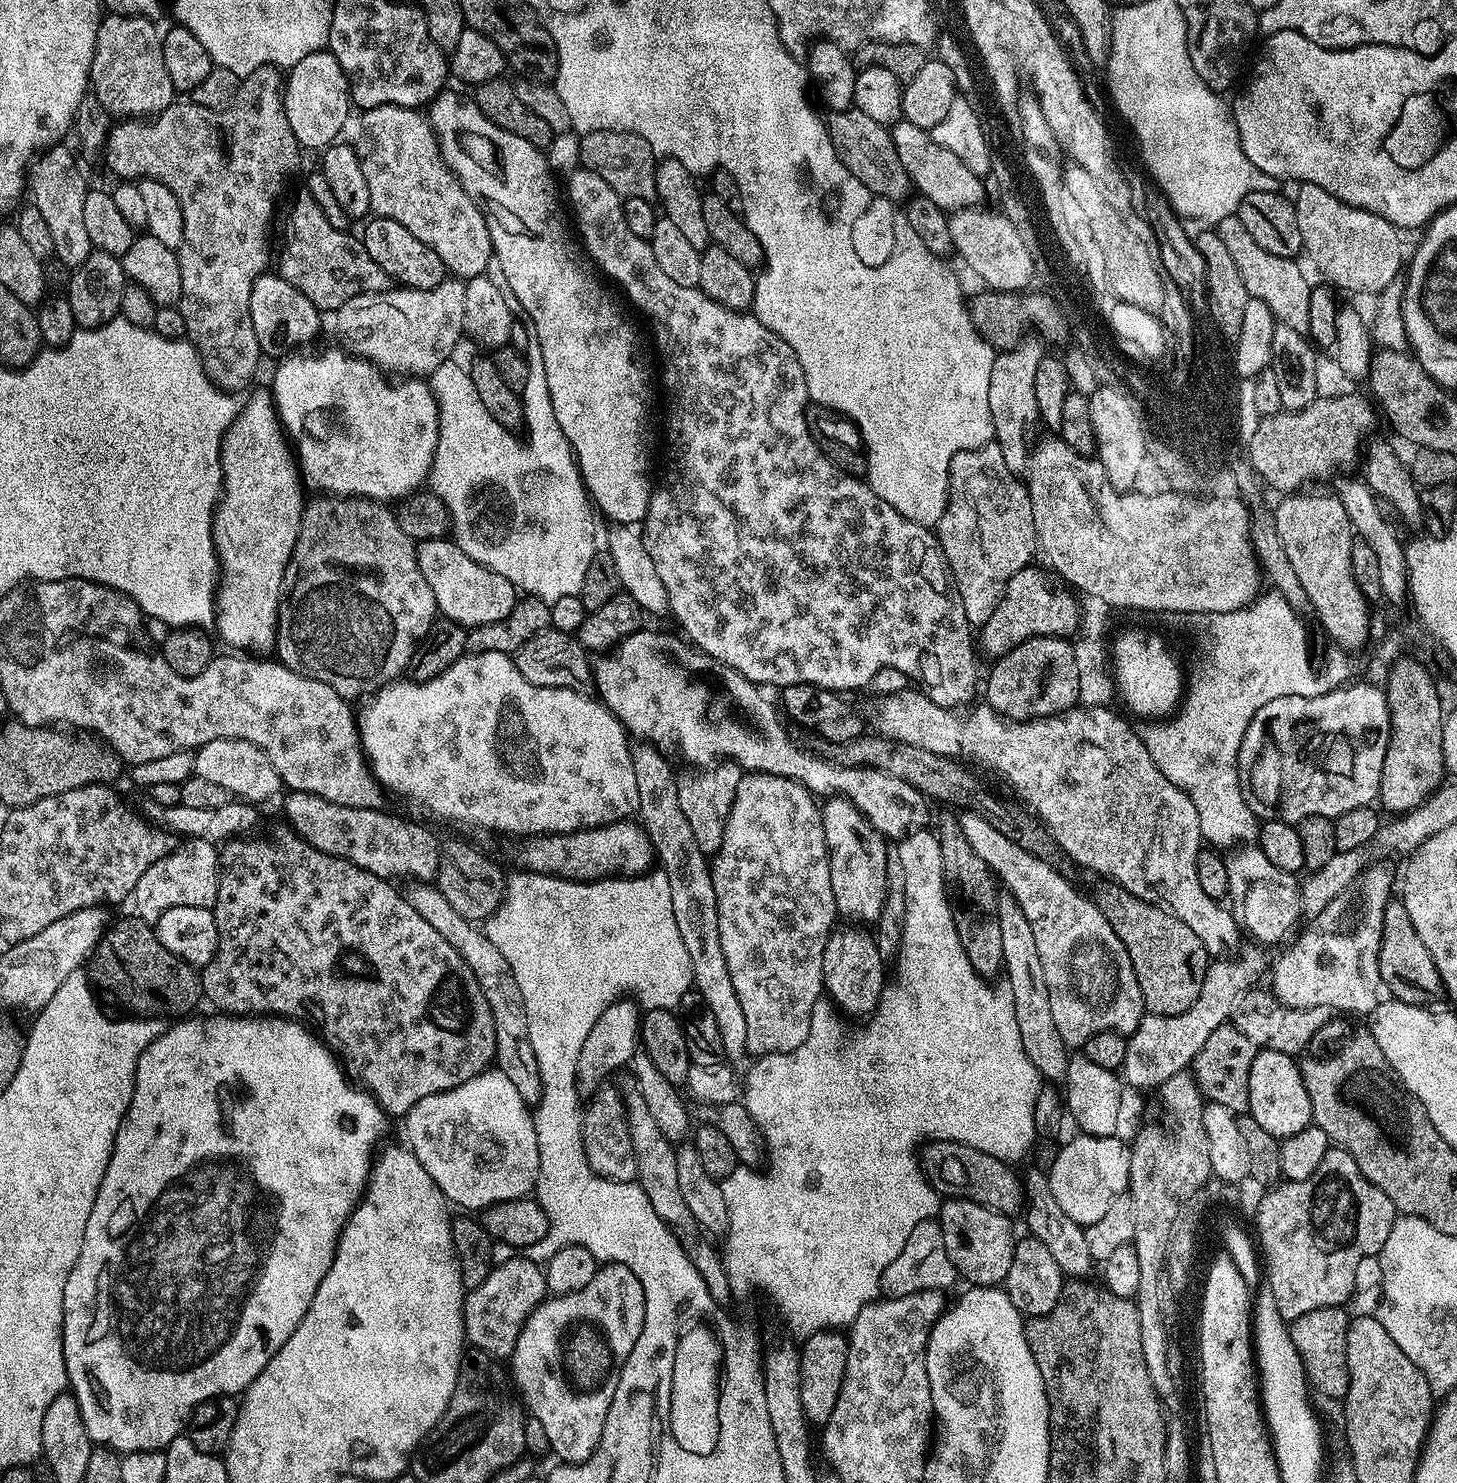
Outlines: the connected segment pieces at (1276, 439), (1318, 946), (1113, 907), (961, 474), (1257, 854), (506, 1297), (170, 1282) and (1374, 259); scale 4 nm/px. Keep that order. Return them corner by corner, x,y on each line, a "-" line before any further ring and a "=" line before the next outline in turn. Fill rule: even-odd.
1321,395
1297,412
1281,410
1275,416
1263,417
1261,424
1250,432
1247,444
1252,447
1259,465
1256,472
1263,483
1269,489
1277,488
1280,494
1287,494
1303,489
1307,480
1320,480
1330,475
1332,468
1352,464
1355,460
1357,463
1362,448
1360,435
1375,426
1376,416
1378,420
1377,409
1365,400
1360,396
=
1376,862
1365,868
1349,888
1342,890
1342,894
1322,910
1322,914
1311,917
1309,924
1312,925
1295,937
1296,945
1289,952
1282,953
1277,960
1275,957
1270,968
1270,988
1280,1003
1291,1008
1326,1006
1337,1013
1370,1014
1376,1009
1382,996
1378,970
1382,914
1394,896
1392,876
1382,865
=
1101,879
1096,888
1096,905
1106,914
1110,926
1126,946
1138,984
1142,986
1145,1009
1154,1016
1173,1016
1190,1010
1202,994
1202,982
1210,957
1198,934
1167,908
1153,906
1130,894
1120,884
=
995,442
954,454
948,475
948,505
934,531
940,537
962,606
966,606
966,618
974,626
983,626
998,610
1010,578
1029,567
1032,555
1038,552
1027,483
1006,466
=
1240,846
1229,851
1226,870
1230,874
1230,911
1241,929
1256,939
1253,941
1269,946
1282,943
1287,936
1292,938
1297,935
1304,907
1300,897
1302,884
1293,873
1278,870
1278,866
1274,866
1274,862
1270,862
1258,846
=
513,1254
506,1262
495,1265
482,1282
482,1286
471,1289
464,1297
464,1334
467,1343
473,1349
486,1353
488,1356
497,1358
511,1357
514,1346
518,1342
518,1334
522,1334
522,1326
526,1318
540,1303
549,1295
548,1283
544,1277
543,1267
529,1260
527,1255
=
200,1014
191,1018
181,1019
173,1026
165,1027
164,1033
138,1058
136,1067
136,1085
130,1106
126,1110
124,1119
120,1122
120,1128
116,1131
116,1141
112,1147
112,1157
106,1166
106,1174
98,1186
98,1198
94,1198
94,1210
90,1210
90,1222
86,1222
86,1238
82,1238
82,1250
78,1254
78,1262
74,1262
74,1270
70,1270
70,1278
66,1278
66,1290
62,1294
62,1310
64,1321
62,1322
62,1346
64,1347
64,1362
68,1371
68,1388
78,1402
78,1410
82,1422
86,1426
86,1434
91,1438
93,1445
111,1448
117,1454
130,1452
158,1452
167,1449
174,1438
178,1438
184,1431
190,1418
190,1414
202,1402
206,1402
215,1396
239,1397
266,1370
266,1362
282,1350
286,1338
294,1334
298,1322
306,1314
310,1302
314,1302
314,1294
326,1278
326,1270
332,1265
332,1259
336,1253
336,1243
340,1241
340,1232
348,1220
350,1213
360,1203
365,1188
368,1187
368,1175
372,1173
374,1157
378,1152
380,1139
390,1123
389,1117
380,1109
380,1104
375,1100
371,1092
350,1082
339,1060
333,1056
327,1044
320,1039
315,1031
309,1030
303,1023
292,1018
278,1016
234,1016
231,1014
211,1014
203,1020
=
1302,182
1297,188
1293,204
1303,246
1296,264
1300,281
1305,287
1326,283
1339,291
1374,296
1395,283
1404,264
1399,229
1373,211
1342,202
1322,186

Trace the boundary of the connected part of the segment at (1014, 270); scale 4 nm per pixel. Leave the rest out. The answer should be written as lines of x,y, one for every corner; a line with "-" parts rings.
977,206
974,208
958,208
948,217
950,226
950,238
955,255
961,256
968,263
968,268
980,280
985,280
989,289
998,292
1018,292
1029,287
1034,276
1034,261
1026,242
1022,242
1021,235
1018,234
1007,216
1000,210
991,212
988,206

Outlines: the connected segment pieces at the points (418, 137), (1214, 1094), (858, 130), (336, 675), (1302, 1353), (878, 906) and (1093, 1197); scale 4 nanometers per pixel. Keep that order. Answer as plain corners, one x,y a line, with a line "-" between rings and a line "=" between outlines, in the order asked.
393,104
367,109
365,116
368,117
360,124
361,132
358,151
362,157
360,162
362,174
366,174
366,186
370,189
370,206
372,207
372,212
376,216
390,218
394,222
398,222
401,226
406,226
406,230
410,230
410,234
414,234
414,238
418,238
418,242
426,242
426,246
430,246
430,250
434,250
434,254
438,254
438,258
442,258
445,269
453,277
466,281
475,276
485,275
489,271
488,263
491,265
494,260
492,239
490,238
490,230
488,229
490,223
489,217
480,211
480,207
470,198
470,194
466,194
466,190
460,185
458,178
448,168
448,163
446,163
440,153
440,143
436,140
436,132
432,129
432,121
428,119
423,111
394,106
=
1235,1023
1218,1026
1218,1030
1206,1038
1202,1050
1198,1050
1190,1065
1191,1074
1205,1101
1226,1106
1237,1114
1247,1113
1250,1066
1257,1051
1256,1045
1250,1042
1250,1038
1246,1038
1246,1034
1242,1034
1242,1030
1236,1028
=
854,106
837,112
829,111
826,123
828,137
840,155
840,161
867,186
872,196
882,196
893,202
909,199
914,188
912,179
898,158
898,150
894,150
892,133
885,125
874,122
874,118
862,114
862,110
=
327,494
315,498
305,503
298,538
284,571
274,652
290,670
326,682
352,702
355,696
367,698
405,675
414,650
438,618
436,599
418,570
416,544
398,526
391,507
375,500
=
1343,1307
1319,1308
1302,1314
1302,1318
1288,1324
1288,1333
1294,1342
1294,1350
1298,1350
1298,1358
1304,1367
1304,1379
1308,1381
1311,1391
1316,1396
1325,1396
1343,1401
1345,1394
1350,1390
1350,1374
1346,1366
1346,1336
1348,1334
1349,1313
1344,1313
=
830,796
823,801
820,809
822,826
825,828
825,842
828,844
830,866
830,886
834,886
836,910
845,921
859,922
868,926
879,920
888,890
886,880
886,862
888,861
889,845
886,837
866,819
854,806
854,802
846,796
=
1083,1134
1070,1142
1063,1144
1057,1151
1055,1162
1048,1168
1048,1185
1051,1188
1051,1194
1057,1199
1058,1206
1074,1222
1078,1222
1081,1227
1085,1228
1098,1222
1099,1219
1109,1210
1114,1198
1123,1195
1128,1189
1129,1182
1129,1154
1130,1150
1126,1144
1122,1144
1119,1137
1105,1136
1086,1136

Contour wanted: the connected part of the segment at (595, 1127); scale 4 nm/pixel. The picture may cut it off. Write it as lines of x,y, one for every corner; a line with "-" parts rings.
601,1086
587,1097
582,1108
582,1142
586,1150
586,1162
602,1178
614,1182
633,1182
636,1180
638,1162
634,1158
634,1142
630,1142
628,1110
624,1107
621,1089

